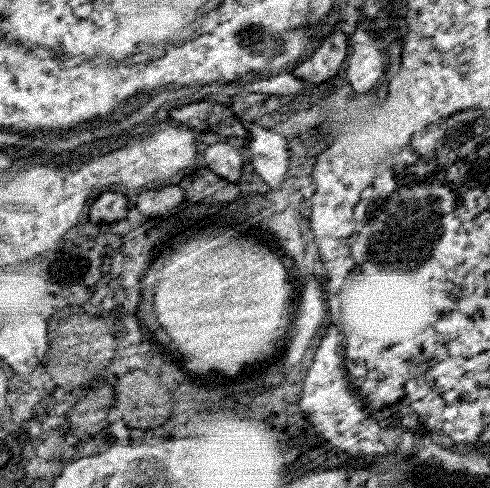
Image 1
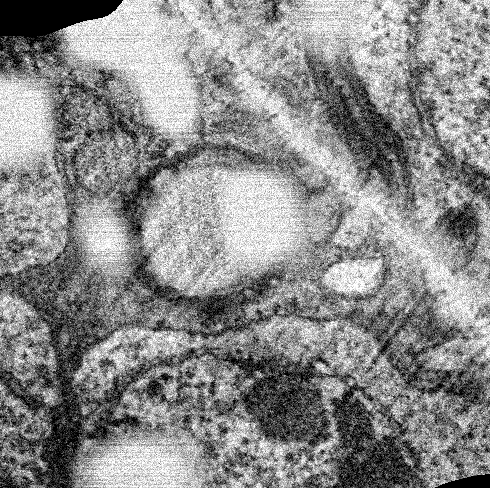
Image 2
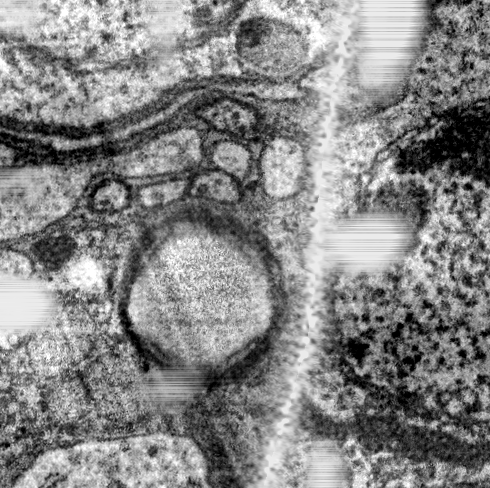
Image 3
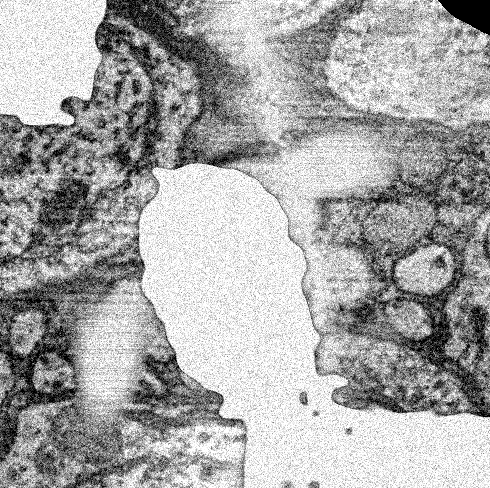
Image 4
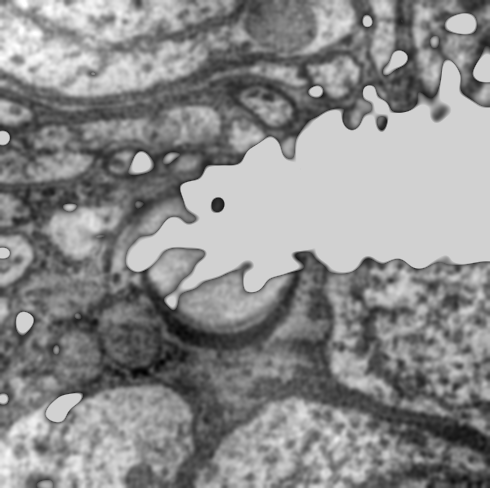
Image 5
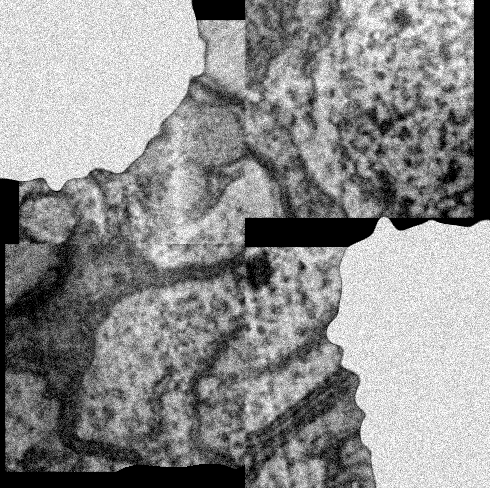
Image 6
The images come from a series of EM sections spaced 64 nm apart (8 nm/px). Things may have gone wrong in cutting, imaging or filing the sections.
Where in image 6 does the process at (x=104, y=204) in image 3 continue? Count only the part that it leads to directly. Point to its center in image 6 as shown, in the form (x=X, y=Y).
(x=356, y=450)

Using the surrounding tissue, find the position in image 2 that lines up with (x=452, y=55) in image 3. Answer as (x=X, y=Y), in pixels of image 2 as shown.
(x=458, y=437)

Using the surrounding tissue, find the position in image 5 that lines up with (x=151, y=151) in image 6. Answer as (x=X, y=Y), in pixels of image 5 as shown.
(x=77, y=301)

